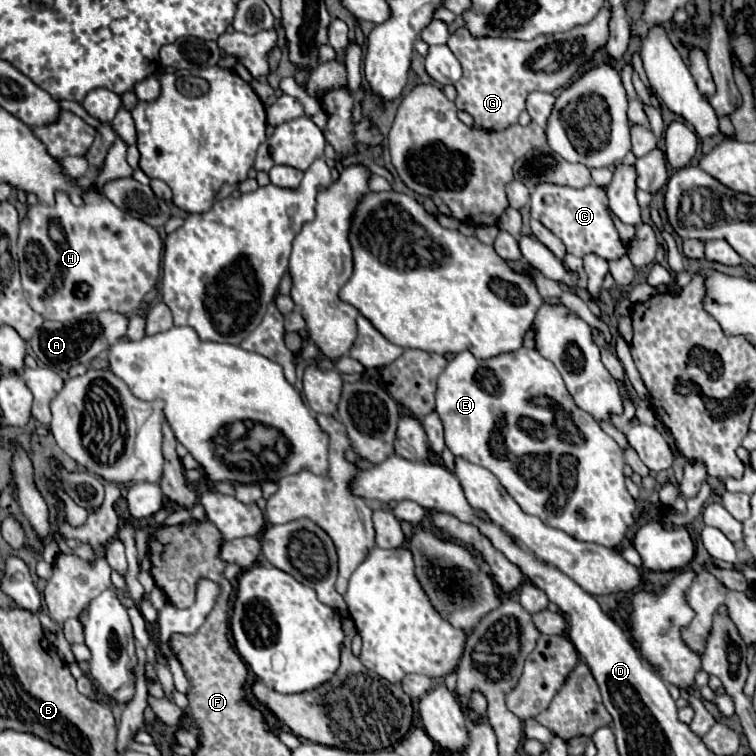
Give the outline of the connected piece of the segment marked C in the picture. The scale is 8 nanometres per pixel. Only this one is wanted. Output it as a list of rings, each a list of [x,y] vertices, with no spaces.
[[[540,183],[532,193],[532,217],[538,219],[546,229],[550,229],[562,243],[566,245],[566,251],[572,255],[584,255],[584,253],[596,253],[604,259],[618,259],[626,253],[626,247],[622,245],[616,227],[608,215],[608,201],[606,193],[596,187],[588,185],[584,189],[566,189],[552,183]]]

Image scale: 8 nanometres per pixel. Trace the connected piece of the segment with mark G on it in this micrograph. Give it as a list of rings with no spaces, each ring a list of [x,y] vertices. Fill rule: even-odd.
[[[602,7],[598,15],[572,31],[558,35],[540,35],[532,41],[516,41],[502,37],[474,39],[466,27],[460,27],[450,35],[448,47],[462,65],[462,79],[454,85],[458,91],[456,107],[470,113],[478,127],[490,131],[502,131],[512,123],[518,123],[518,115],[524,111],[524,101],[530,91],[554,93],[562,89],[578,69],[594,55],[594,51],[608,41],[610,11]]]

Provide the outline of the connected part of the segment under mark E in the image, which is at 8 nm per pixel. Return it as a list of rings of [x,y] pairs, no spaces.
[[[518,349],[518,351],[512,351],[512,353],[502,353],[498,357],[492,357],[492,359],[486,359],[486,361],[480,361],[476,359],[470,351],[462,351],[458,353],[448,365],[446,369],[440,373],[438,377],[438,389],[436,389],[436,413],[440,415],[440,421],[444,425],[444,435],[446,435],[446,447],[456,455],[456,457],[464,457],[466,461],[472,461],[488,471],[492,471],[500,485],[504,485],[504,489],[508,491],[508,495],[520,505],[520,509],[528,515],[538,515],[548,527],[554,527],[554,529],[560,529],[564,533],[568,533],[570,537],[576,537],[578,541],[590,541],[590,543],[600,543],[600,545],[606,545],[606,547],[618,547],[622,543],[622,539],[626,537],[626,531],[636,523],[634,521],[634,511],[636,511],[636,501],[632,499],[632,495],[628,493],[626,489],[626,483],[624,483],[624,453],[622,449],[618,447],[618,443],[606,435],[602,431],[602,427],[594,421],[592,415],[584,413],[582,409],[578,409],[570,397],[570,393],[566,391],[566,385],[558,373],[558,369],[548,361],[544,359],[536,349]]]

